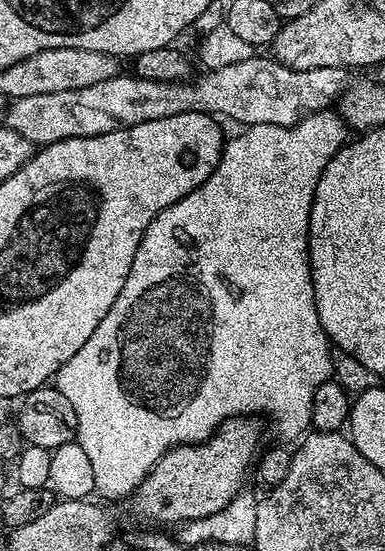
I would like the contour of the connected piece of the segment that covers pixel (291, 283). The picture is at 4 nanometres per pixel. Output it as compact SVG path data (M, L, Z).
M328 109L306 115L291 127L261 125L240 131L243 131L240 135L235 135L232 139L230 136L224 142L223 156L220 157L217 169L213 169L211 176L197 189L193 189L193 193L169 205L169 209L162 211L151 222L149 229L145 229L141 245L137 245L129 277L125 277L125 285L121 285L121 293L117 293L117 301L113 301L109 313L101 317L101 325L93 329L93 337L89 337L89 341L85 341L85 345L81 345L81 349L77 349L77 353L73 353L69 361L65 361L65 365L53 380L54 386L59 388L69 405L73 405L73 413L77 417L77 442L89 457L93 467L95 490L99 495L104 495L104 500L123 499L126 495L127 498L134 496L143 478L172 447L179 447L183 443L204 443L213 432L219 430L224 421L238 415L259 417L264 411L271 418L271 423L281 438L306 436L312 426L318 386L332 378L333 344L317 317L307 238L317 181L321 181L325 165L329 165L331 158L348 142L349 128L334 110Z

